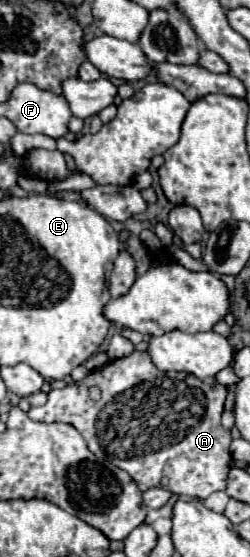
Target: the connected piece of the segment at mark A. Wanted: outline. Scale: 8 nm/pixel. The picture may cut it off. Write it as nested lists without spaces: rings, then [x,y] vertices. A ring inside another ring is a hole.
[[[133,351],[127,357],[109,361],[105,367],[91,371],[83,381],[71,383],[65,389],[49,391],[49,399],[41,407],[31,407],[29,417],[43,423],[69,423],[73,425],[89,445],[89,451],[99,461],[113,463],[127,471],[141,491],[163,487],[175,495],[187,495],[193,499],[205,499],[215,491],[225,491],[227,473],[233,465],[229,445],[231,431],[221,425],[223,403],[227,397],[225,385],[207,385],[193,375],[169,371],[163,373],[155,367],[147,351]],[[89,385],[101,389],[101,399],[89,399]]]

